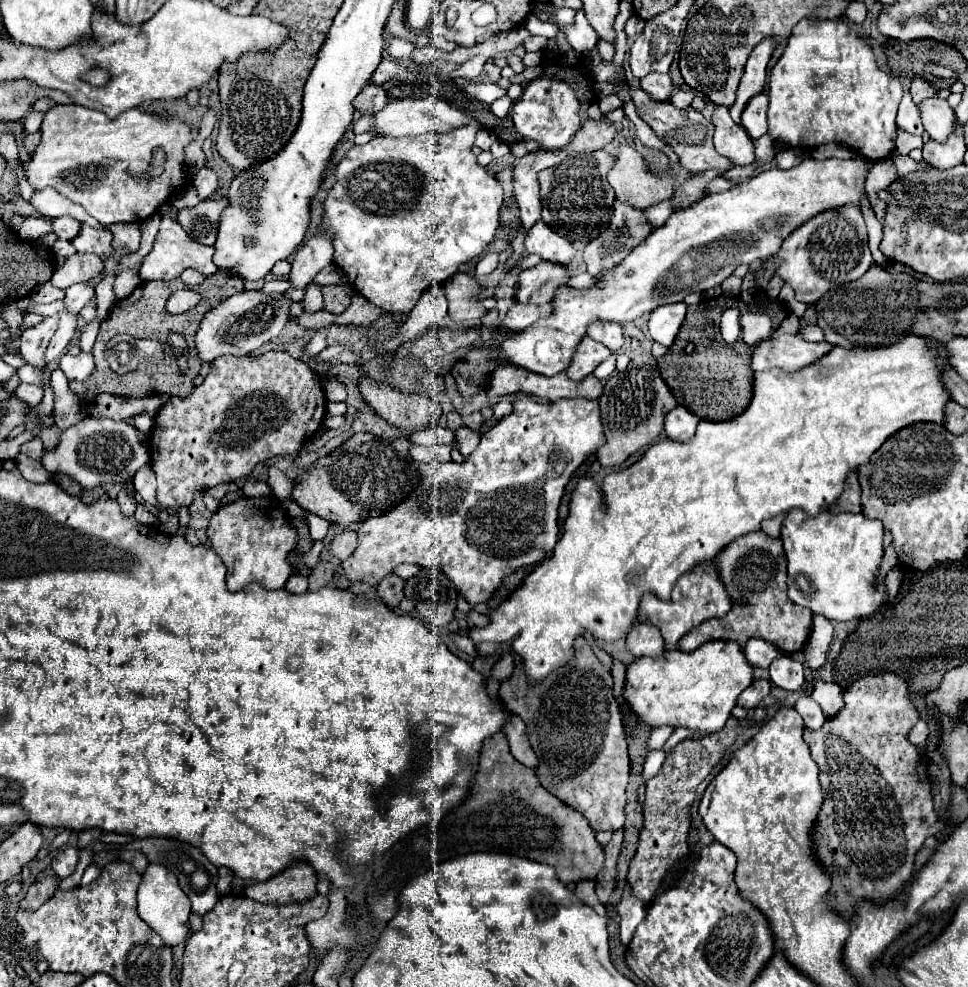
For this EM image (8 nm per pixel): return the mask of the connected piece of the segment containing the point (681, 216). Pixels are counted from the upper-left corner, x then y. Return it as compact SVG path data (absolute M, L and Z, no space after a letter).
M803 159L797 167L791 167L787 171L769 167L761 171L757 177L733 185L729 191L707 195L693 207L681 213L673 213L669 221L663 227L655 229L649 235L649 239L643 241L643 245L635 247L635 251L631 251L631 255L623 263L619 263L613 271L607 271L599 279L597 289L587 289L587 291L579 291L571 287L559 289L553 299L553 307L555 307L553 315L519 331L515 339L503 341L501 351L507 355L509 363L525 367L529 371L547 377L561 373L569 367L573 349L579 343L579 339L585 335L585 329L591 321L595 319L615 321L615 323L633 321L645 313L651 313L659 305L679 303L693 291L703 293L715 285L721 285L721 281L725 281L735 271L737 265L741 263L751 265L755 259L769 259L771 255L775 255L781 243L785 241L785 237L791 235L797 227L801 227L809 219L845 205L855 205L861 209L861 201L869 199L865 191L867 173L869 173L869 165L865 159L847 159L847 161Z

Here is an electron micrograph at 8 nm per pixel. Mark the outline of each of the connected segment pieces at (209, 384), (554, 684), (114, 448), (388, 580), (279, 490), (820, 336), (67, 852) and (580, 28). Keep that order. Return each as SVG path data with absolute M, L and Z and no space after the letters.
M269 351L255 359L233 355L217 357L211 373L195 387L193 395L187 399L171 397L155 417L149 435L149 453L151 467L157 475L159 509L177 513L181 507L189 507L197 493L247 477L261 461L281 455L297 455L305 441L309 441L321 427L325 419L325 403L321 375L305 361L283 351Z
M585 639L575 643L575 659L571 665L561 667L561 671L551 673L545 683L537 687L529 687L523 669L515 667L513 675L501 685L499 695L505 707L519 715L527 727L527 739L539 759L535 773L541 785L557 795L563 803L583 813L589 819L593 831L617 831L625 823L625 805L627 805L627 781L629 781L629 753L627 739L621 721L619 703L613 695L611 673L603 667L603 663L595 657L591 645Z
M85 417L77 425L63 431L55 451L45 451L43 467L53 475L69 475L83 489L99 485L115 485L133 479L133 475L149 463L149 453L139 441L139 431L127 421Z
M387 575L377 585L377 595L381 597L381 601L389 609L395 609L401 603L401 599L403 599L403 585L405 585L405 581L399 579L397 575Z
M269 467L269 486L279 499L289 499L293 491L293 481L287 478L277 467Z
M800 319L800 326L798 334L806 341L821 342L824 341L824 333L817 324L802 323Z
M63 847L63 849L59 849L57 855L53 857L51 867L53 867L53 871L57 873L57 877L65 879L65 877L69 877L69 875L75 871L77 861L79 861L79 849L77 849L77 847Z
M583 7L577 9L575 25L567 31L567 41L573 45L575 51L591 51L597 45L597 39L599 37L595 29L589 25Z

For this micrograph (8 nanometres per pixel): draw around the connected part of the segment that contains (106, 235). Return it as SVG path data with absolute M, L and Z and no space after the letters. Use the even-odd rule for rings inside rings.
M81 223L79 235L71 241L73 247L81 253L95 253L95 255L109 255L113 251L111 247L111 231L105 227L91 227L87 223Z

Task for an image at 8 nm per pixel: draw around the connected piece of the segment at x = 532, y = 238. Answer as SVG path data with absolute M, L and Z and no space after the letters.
M537 221L533 227L527 229L523 257L531 253L537 253L545 261L553 261L553 263L569 265L573 261L571 243L565 237L553 233L545 221Z

